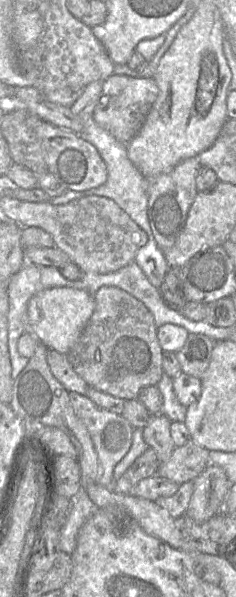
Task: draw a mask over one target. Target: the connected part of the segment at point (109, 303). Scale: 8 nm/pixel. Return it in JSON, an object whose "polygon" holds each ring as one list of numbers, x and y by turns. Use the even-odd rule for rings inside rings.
{"polygon":[[100,287,94,300,94,312,67,358,89,386,123,400,137,399,142,388,157,386,164,374,154,316,140,300,118,287]]}

